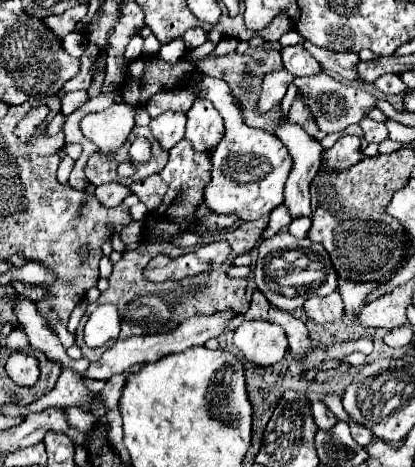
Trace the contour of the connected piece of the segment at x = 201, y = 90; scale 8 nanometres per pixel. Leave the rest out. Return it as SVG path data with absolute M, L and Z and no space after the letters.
M192 72L188 88L194 96L210 100L224 118L226 126L224 138L212 154L212 182L206 186L204 194L206 206L216 214L236 212L240 220L258 220L260 216L270 214L284 202L284 184L288 180L288 172L292 170L288 150L274 134L250 128L242 122L234 104L236 100L232 100L232 92L228 92L228 84L224 84L224 80L204 76L204 72Z

